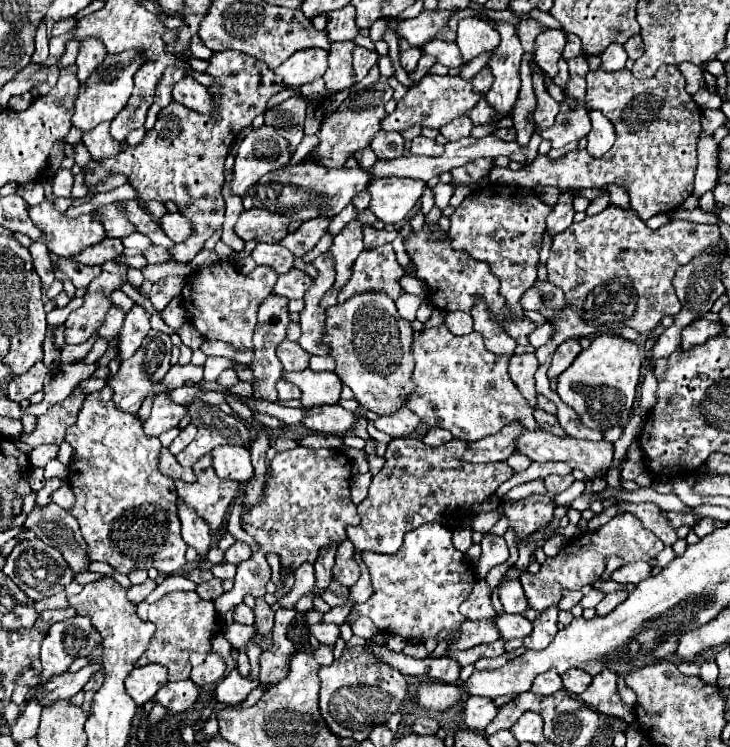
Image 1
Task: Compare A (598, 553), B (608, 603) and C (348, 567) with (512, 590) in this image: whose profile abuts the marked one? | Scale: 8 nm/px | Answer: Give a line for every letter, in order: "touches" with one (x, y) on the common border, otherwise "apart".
A: touches (524, 592)
B: apart
C: apart

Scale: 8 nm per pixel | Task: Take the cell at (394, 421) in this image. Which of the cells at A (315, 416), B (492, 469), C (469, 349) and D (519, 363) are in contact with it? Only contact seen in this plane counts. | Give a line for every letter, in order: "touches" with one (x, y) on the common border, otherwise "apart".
A: apart
B: touches (402, 436)
C: touches (412, 412)
D: apart

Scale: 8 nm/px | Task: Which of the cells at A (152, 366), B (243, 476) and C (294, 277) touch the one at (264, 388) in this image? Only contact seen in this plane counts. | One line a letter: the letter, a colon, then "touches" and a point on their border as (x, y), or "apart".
A: apart
B: apart
C: touches (281, 295)

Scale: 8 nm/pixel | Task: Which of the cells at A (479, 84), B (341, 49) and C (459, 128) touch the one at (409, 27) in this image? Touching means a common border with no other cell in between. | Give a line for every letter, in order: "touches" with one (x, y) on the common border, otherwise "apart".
A: apart
B: apart
C: apart

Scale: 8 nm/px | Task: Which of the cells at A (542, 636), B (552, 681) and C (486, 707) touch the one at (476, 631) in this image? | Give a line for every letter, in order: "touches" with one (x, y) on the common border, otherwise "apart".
A: apart
B: apart
C: apart

